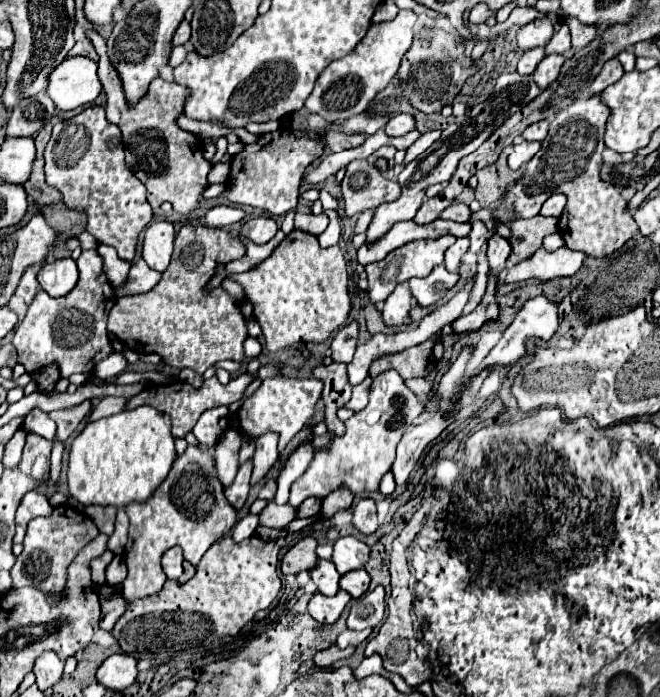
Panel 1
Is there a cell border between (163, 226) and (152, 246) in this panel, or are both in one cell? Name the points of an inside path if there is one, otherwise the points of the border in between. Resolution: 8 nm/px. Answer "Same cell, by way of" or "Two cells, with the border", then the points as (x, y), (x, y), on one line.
Same cell, by way of (155, 235)

